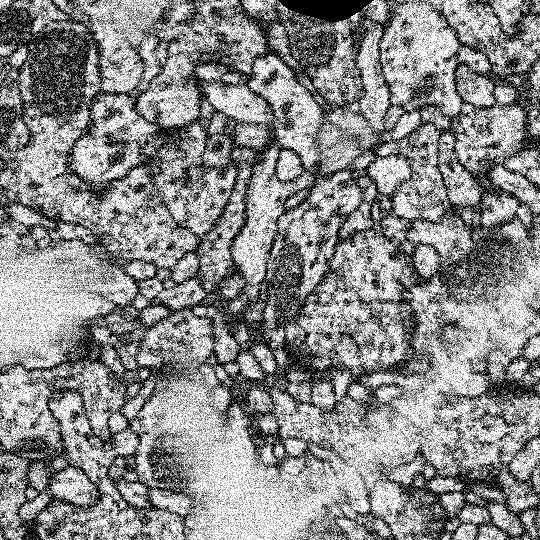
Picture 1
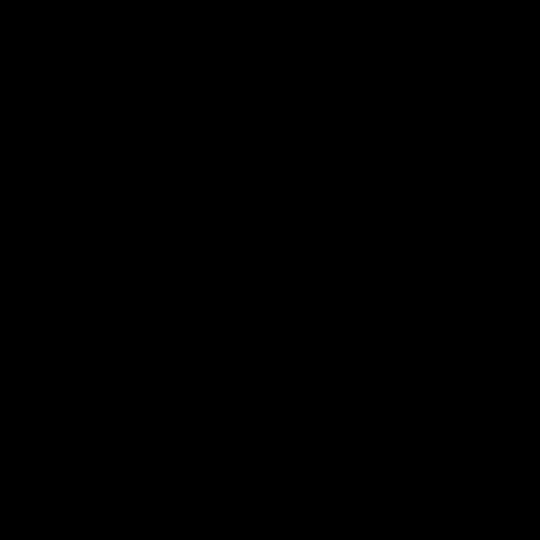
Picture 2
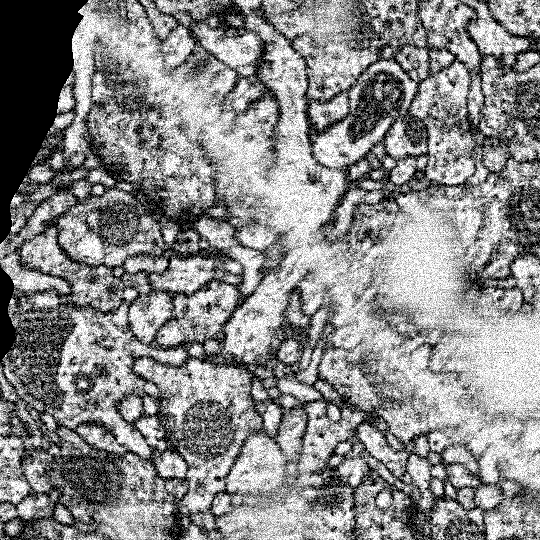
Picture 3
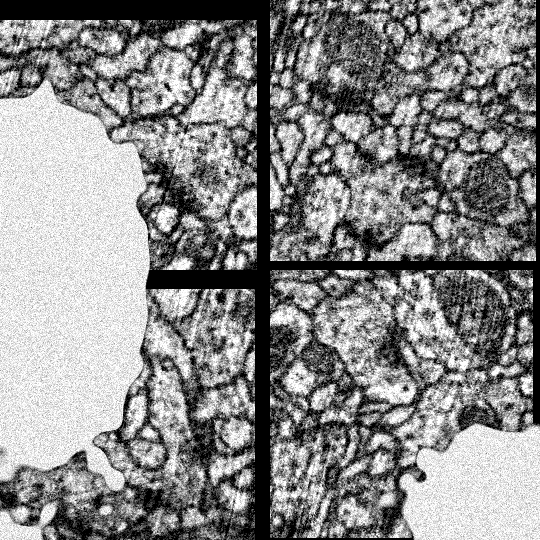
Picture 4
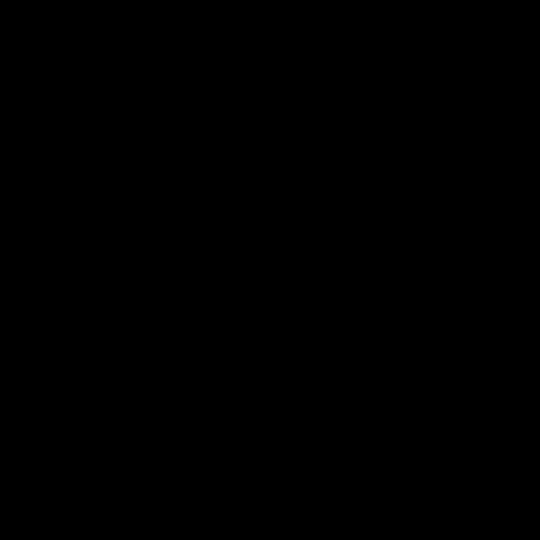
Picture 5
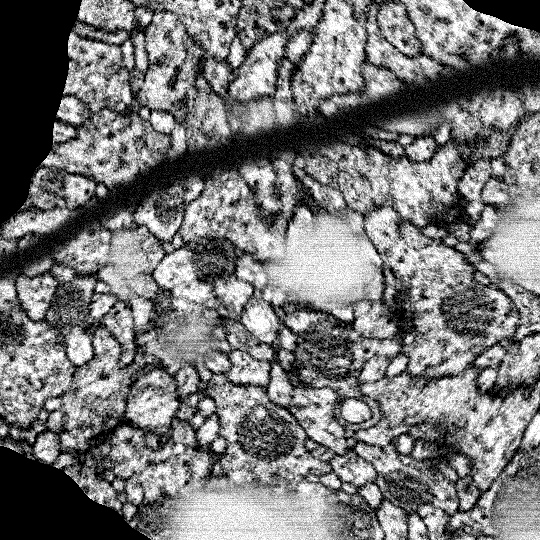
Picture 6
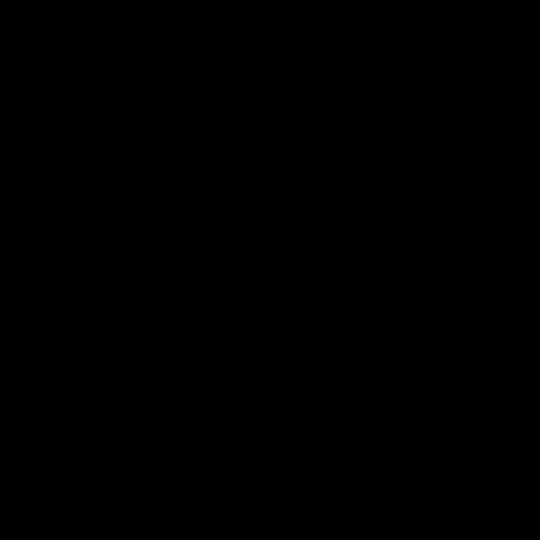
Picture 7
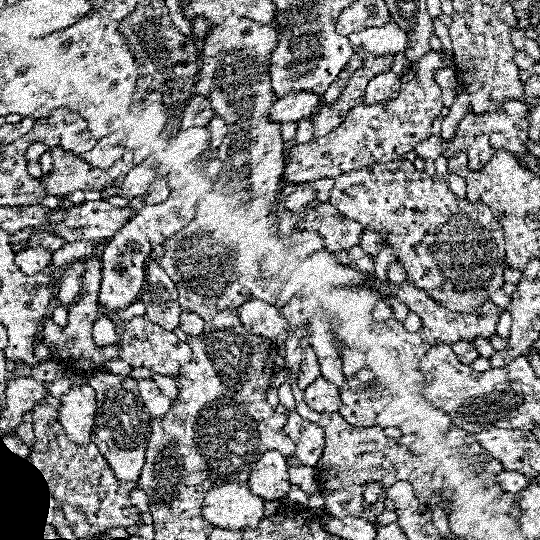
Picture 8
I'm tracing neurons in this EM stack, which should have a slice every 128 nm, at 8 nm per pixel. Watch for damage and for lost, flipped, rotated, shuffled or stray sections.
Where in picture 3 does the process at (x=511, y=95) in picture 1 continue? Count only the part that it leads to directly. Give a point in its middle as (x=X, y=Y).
(x=530, y=58)

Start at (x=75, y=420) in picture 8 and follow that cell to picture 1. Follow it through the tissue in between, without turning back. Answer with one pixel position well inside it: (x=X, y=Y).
(x=72, y=485)

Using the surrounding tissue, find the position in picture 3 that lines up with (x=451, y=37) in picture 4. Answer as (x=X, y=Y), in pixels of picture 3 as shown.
(x=458, y=376)

